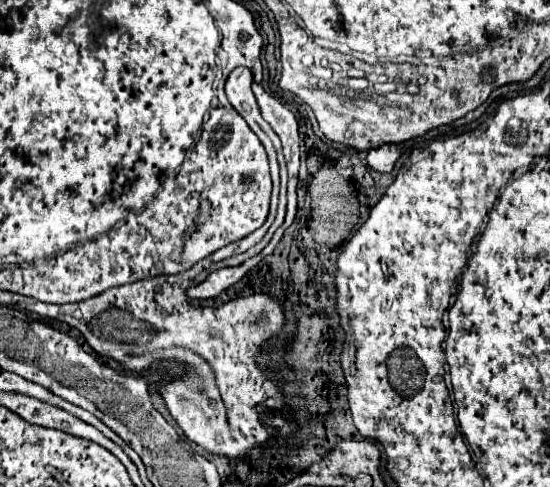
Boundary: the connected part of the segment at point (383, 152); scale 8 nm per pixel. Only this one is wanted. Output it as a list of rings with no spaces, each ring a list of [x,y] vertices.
[[[382,144],[380,148],[374,148],[368,152],[368,166],[374,168],[376,172],[390,172],[396,164],[396,160],[402,154],[402,146],[396,144]]]

